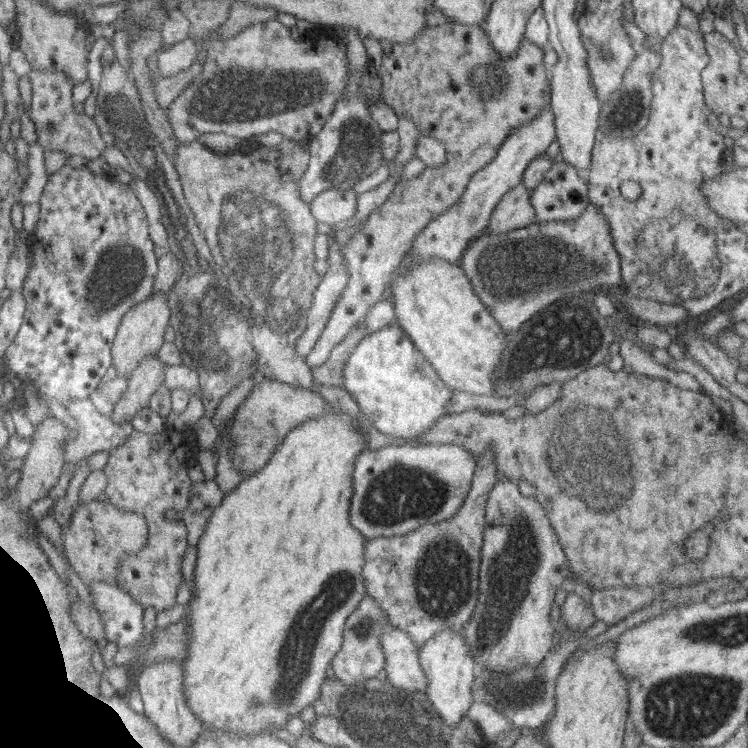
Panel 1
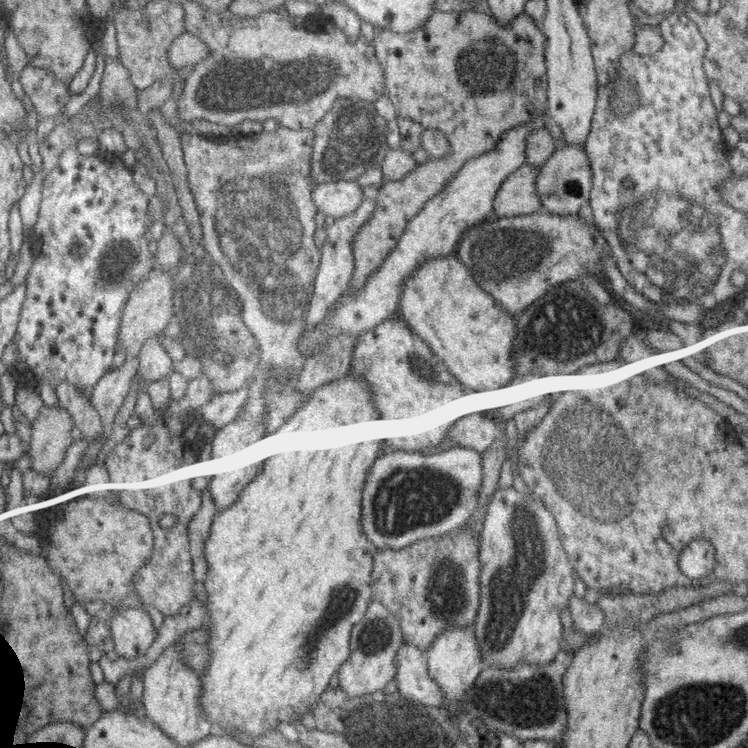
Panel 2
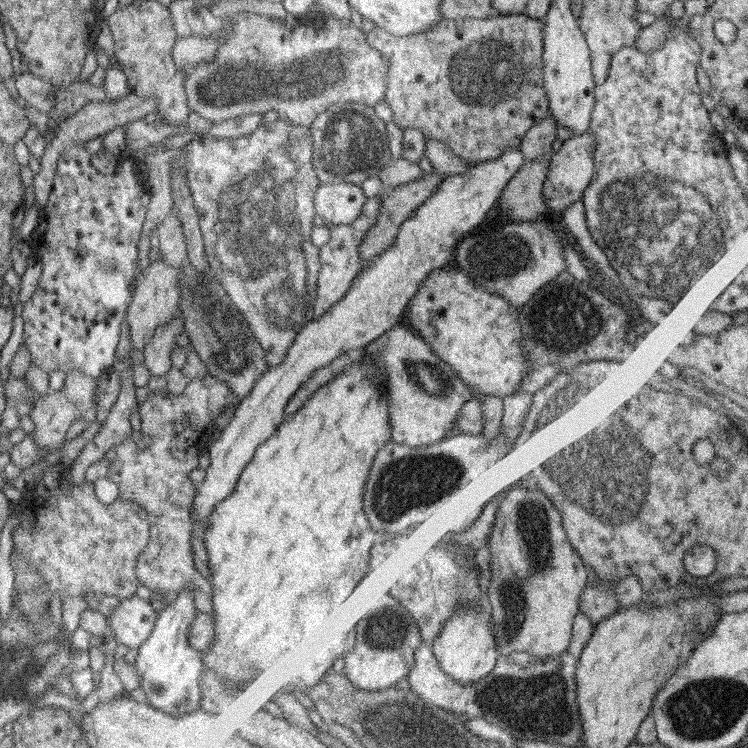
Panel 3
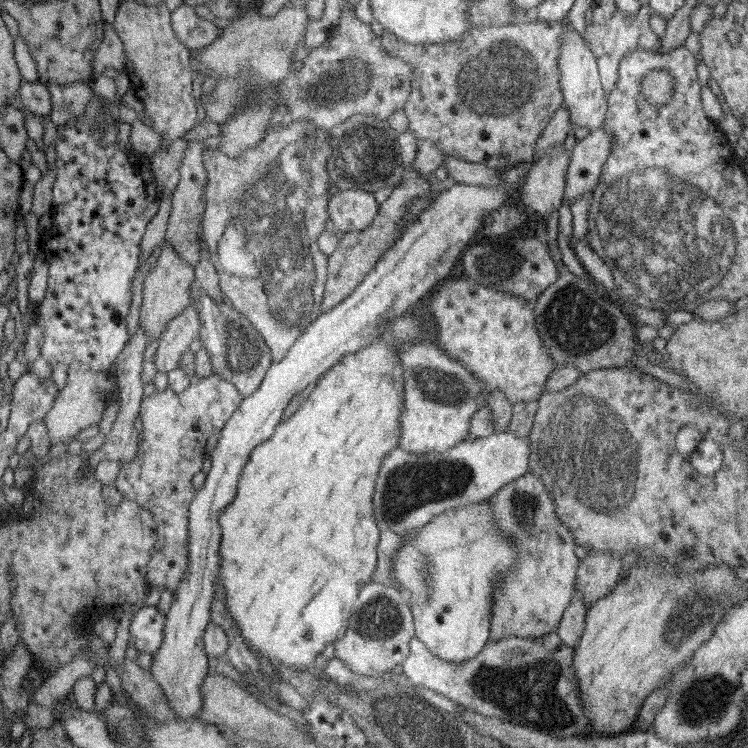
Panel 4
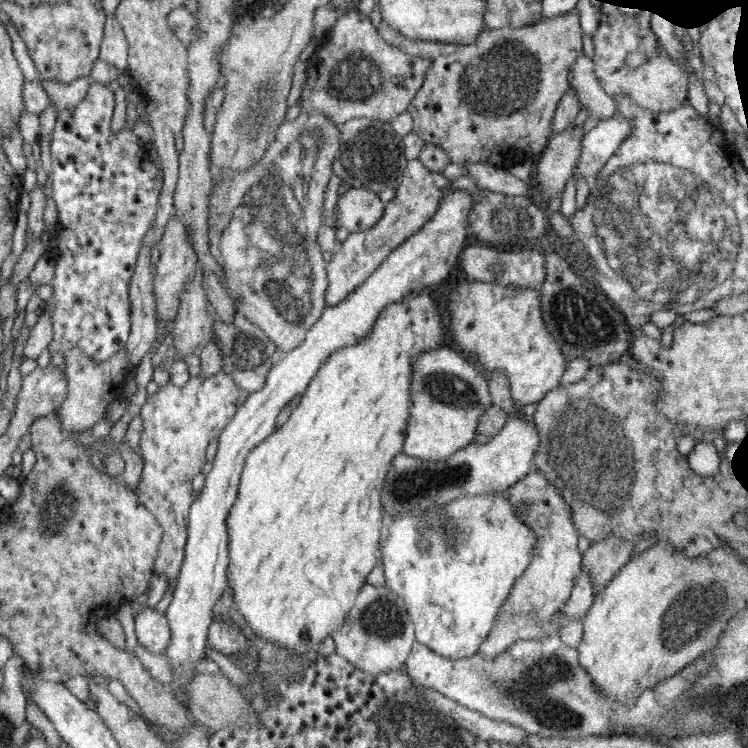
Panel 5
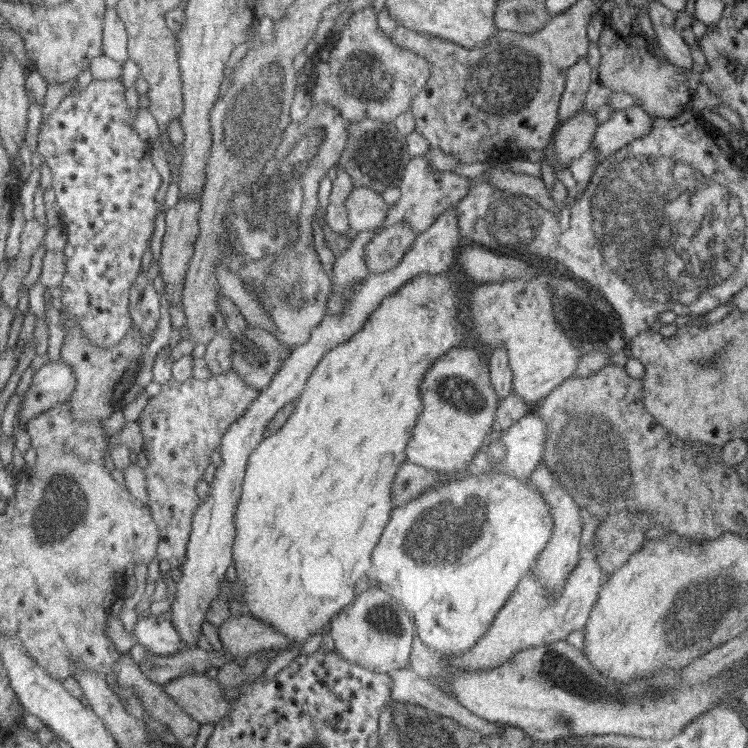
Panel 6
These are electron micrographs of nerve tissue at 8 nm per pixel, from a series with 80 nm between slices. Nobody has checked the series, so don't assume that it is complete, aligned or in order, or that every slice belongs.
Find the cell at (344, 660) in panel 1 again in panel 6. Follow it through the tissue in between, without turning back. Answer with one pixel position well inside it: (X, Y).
(375, 632)

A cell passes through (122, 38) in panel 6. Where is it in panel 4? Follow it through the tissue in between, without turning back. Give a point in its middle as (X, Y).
(111, 53)

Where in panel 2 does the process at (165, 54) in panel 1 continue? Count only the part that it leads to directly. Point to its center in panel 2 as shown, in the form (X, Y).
(188, 50)

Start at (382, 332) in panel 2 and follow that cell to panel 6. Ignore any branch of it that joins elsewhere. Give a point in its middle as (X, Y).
(460, 407)

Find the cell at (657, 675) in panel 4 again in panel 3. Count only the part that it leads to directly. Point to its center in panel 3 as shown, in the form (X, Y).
(631, 654)

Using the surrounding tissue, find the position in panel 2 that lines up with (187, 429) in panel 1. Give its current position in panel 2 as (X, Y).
(186, 424)

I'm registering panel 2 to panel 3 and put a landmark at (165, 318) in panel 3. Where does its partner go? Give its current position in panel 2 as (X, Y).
(167, 313)

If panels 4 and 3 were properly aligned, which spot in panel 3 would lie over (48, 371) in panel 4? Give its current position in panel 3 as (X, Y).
(43, 366)

